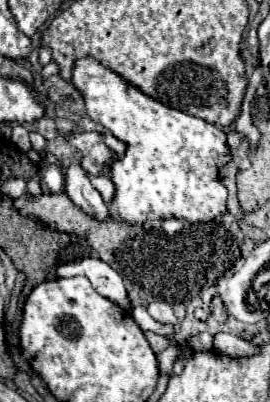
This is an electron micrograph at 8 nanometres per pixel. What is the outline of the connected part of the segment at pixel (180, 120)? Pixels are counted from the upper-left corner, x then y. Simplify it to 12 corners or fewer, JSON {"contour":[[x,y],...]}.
{"contour":[[93,57],[73,85],[127,143],[123,221],[225,213],[219,127],[155,101]]}

